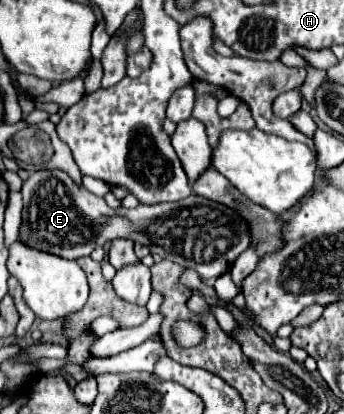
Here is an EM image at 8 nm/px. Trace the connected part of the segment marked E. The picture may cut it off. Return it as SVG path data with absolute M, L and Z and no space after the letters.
M36 171L24 181L20 193L24 197L20 241L36 251L62 259L76 261L112 239L126 237L144 243L152 255L196 269L200 279L208 281L230 271L234 259L252 245L252 233L246 219L230 207L198 195L190 195L176 203L110 209L102 197L78 187L64 171Z

